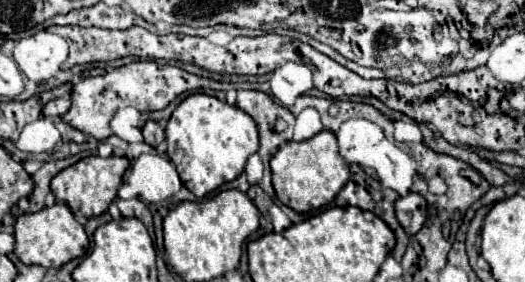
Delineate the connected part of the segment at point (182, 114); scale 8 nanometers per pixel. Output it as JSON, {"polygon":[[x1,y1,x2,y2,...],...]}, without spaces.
{"polygon":[[201,93,189,95,175,107,165,135,171,163,175,165,183,185,199,199,215,191,219,185,237,179,243,173,249,155,259,149,255,121,245,111]]}

